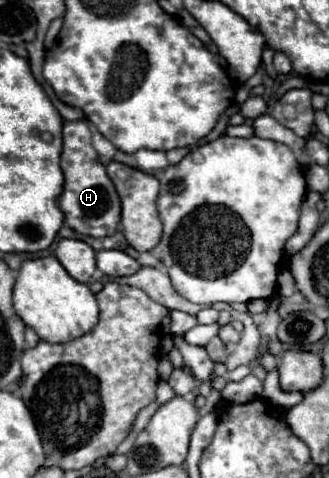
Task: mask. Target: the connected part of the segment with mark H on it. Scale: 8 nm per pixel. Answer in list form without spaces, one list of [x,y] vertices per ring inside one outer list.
[[[70,121],[64,125],[64,149],[62,149],[64,193],[58,197],[58,207],[64,213],[68,227],[80,235],[108,237],[118,231],[120,225],[120,197],[110,181],[106,167],[100,163],[98,153],[92,147],[92,131],[86,121]]]

